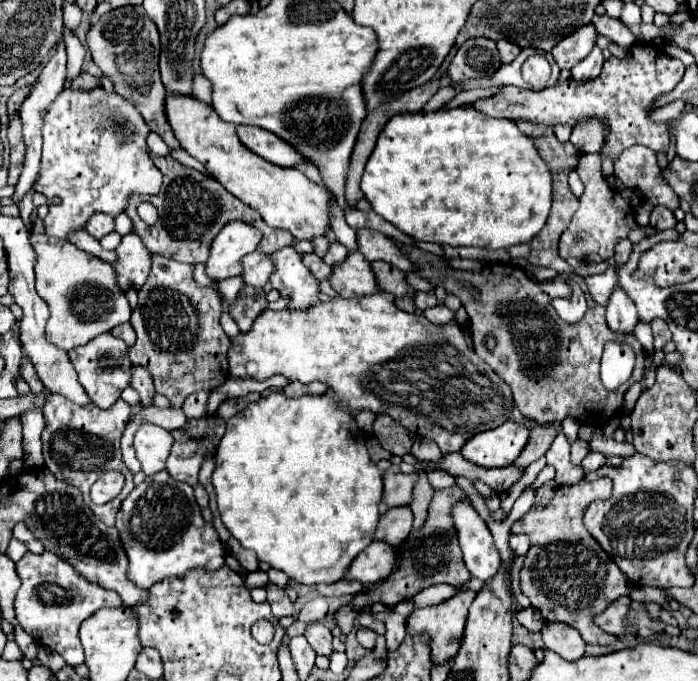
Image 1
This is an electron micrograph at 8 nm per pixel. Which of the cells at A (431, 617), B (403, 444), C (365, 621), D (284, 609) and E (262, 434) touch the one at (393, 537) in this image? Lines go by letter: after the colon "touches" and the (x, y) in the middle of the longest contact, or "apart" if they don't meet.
A: apart
B: apart
C: apart
D: apart
E: touches (375, 528)

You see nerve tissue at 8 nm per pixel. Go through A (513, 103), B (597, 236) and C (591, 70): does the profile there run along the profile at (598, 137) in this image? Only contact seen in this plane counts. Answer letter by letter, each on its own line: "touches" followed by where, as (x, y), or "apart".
A: touches (598, 119)
B: touches (591, 152)
C: apart

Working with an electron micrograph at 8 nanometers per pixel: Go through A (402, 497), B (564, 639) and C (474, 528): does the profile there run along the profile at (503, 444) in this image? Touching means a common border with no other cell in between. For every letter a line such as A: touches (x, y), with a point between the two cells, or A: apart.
A: apart
B: apart
C: apart

